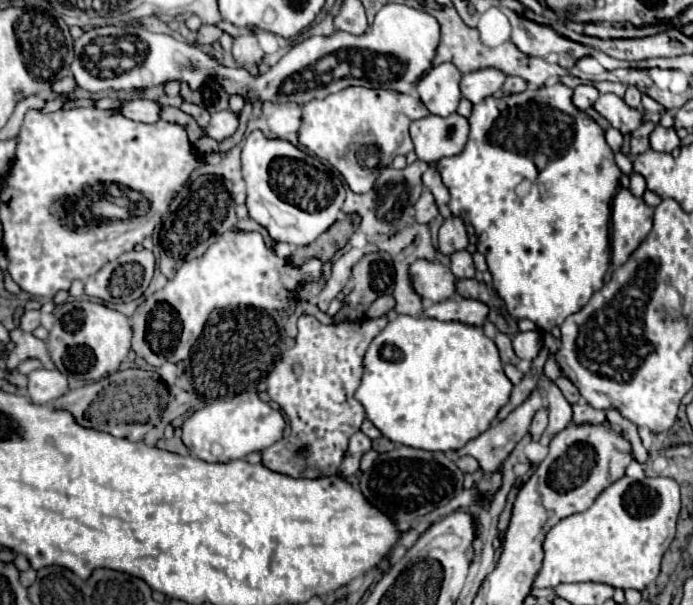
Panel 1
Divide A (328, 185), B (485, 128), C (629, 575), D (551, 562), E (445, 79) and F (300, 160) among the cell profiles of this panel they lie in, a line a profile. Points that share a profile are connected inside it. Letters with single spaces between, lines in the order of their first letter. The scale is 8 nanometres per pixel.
A F
B
C D
E

